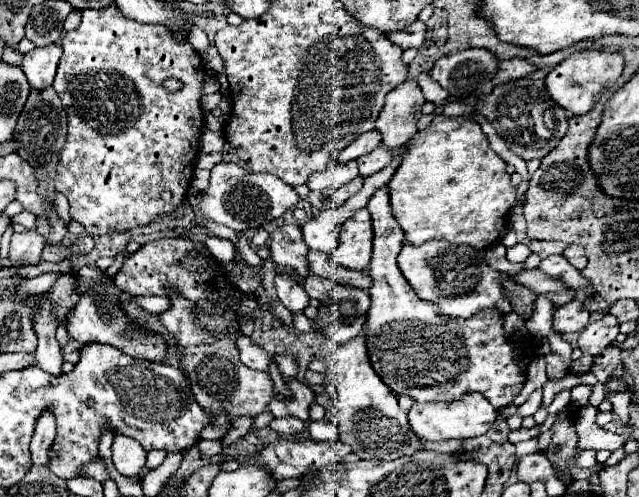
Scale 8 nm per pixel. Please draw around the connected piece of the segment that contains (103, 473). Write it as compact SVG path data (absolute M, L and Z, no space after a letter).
M97 459L97 461L93 461L93 463L89 463L85 469L83 469L83 473L79 473L81 477L93 477L93 479L97 479L97 481L107 481L109 479L109 473L107 473L107 469L105 469L105 463L103 463L103 459Z

